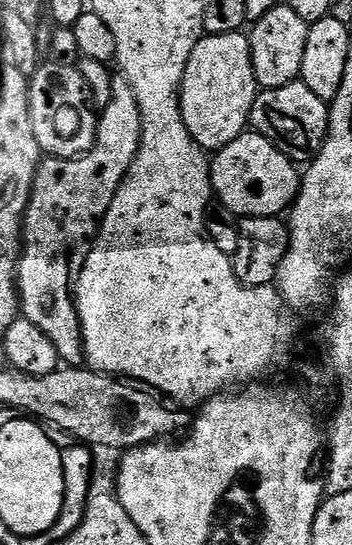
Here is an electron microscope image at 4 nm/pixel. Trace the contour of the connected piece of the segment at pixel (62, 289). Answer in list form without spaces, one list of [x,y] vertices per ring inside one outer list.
[[[121,75],[116,76],[112,83],[112,98],[97,117],[95,146],[84,157],[44,156],[33,179],[33,191],[27,204],[27,214],[23,217],[23,254],[19,256],[17,278],[19,304],[22,316],[29,323],[41,327],[45,335],[49,335],[53,347],[57,347],[60,362],[71,367],[78,366],[84,360],[81,319],[75,306],[75,282],[85,267],[94,239],[99,234],[99,226],[103,224],[109,211],[109,203],[113,203],[113,195],[117,195],[137,155],[142,126],[143,116],[137,107],[137,99],[133,95],[131,85]]]

